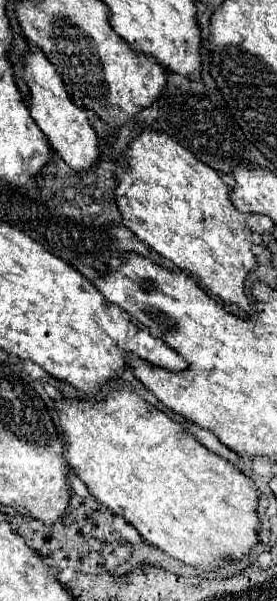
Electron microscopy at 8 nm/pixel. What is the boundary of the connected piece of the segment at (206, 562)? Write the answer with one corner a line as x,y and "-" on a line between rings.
119,388
119,390
113,390
107,398
103,398
101,402
95,402
95,400
55,400
55,412
59,416
59,422
61,422
61,428
63,428
63,434
65,434
65,450
63,450
63,458
65,462
71,466
71,470
85,482
85,486
89,488
89,492
103,504
107,506
113,514
119,514
123,516
129,524
133,524
137,528
137,532
147,540
151,542
153,546
161,548
163,552
167,552
169,556
185,562
185,564
191,564
193,568
197,568
199,572
211,572
211,570
217,570
225,560
229,558
241,558
243,554
247,554
255,544
257,544
257,530
259,530
259,518
255,514
255,508
257,508
257,488
255,484
245,476
241,474
233,464
229,464
227,460
223,460
221,456
213,454
211,450
207,450
201,442
195,440
195,436
191,436
179,422
175,422
173,418
169,418
165,412
157,410
155,406
149,404
147,408
147,402
135,394
131,388

